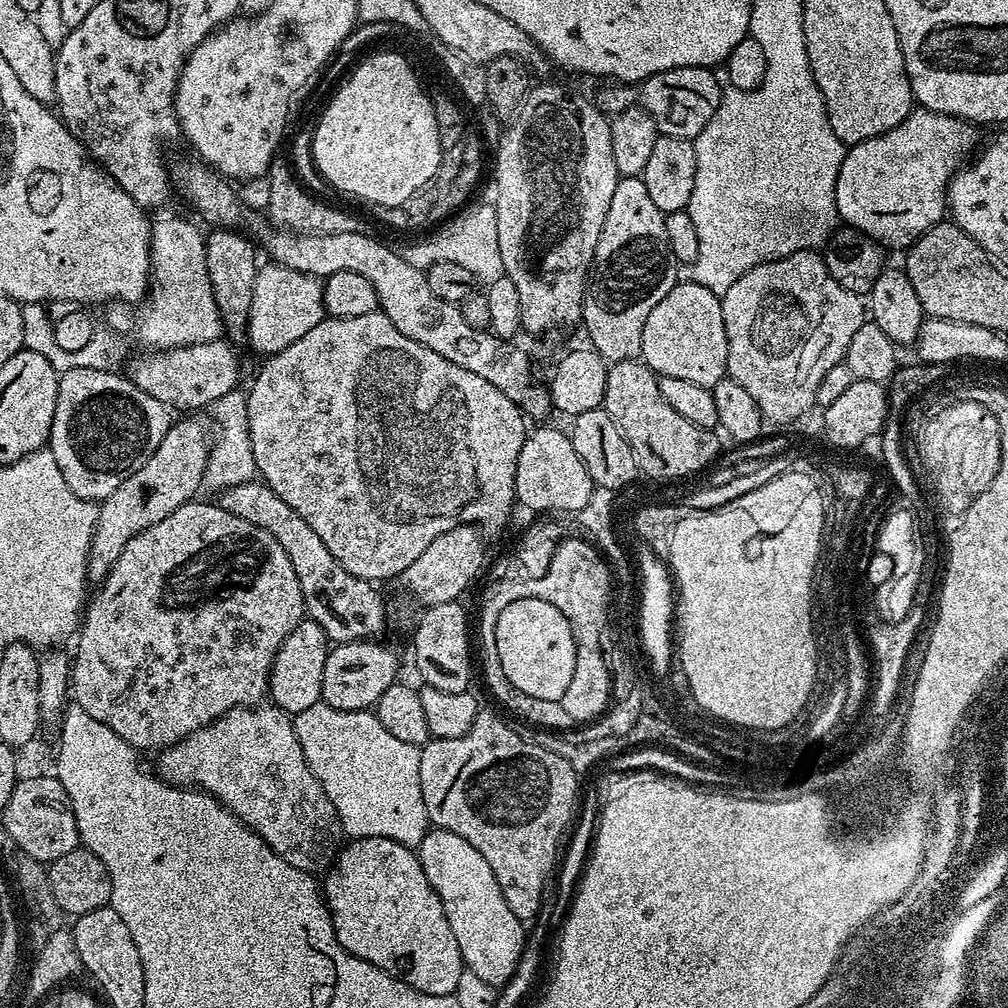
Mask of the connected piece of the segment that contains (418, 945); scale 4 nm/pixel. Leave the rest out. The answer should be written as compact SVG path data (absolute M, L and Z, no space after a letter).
M367 834L361 836L361 840L352 840L349 844L347 841L341 847L334 863L329 867L322 880L324 900L328 904L328 911L332 913L332 925L334 926L334 934L338 938L338 942L352 956L386 970L391 976L397 976L399 980L409 984L416 992L434 994L435 996L453 995L458 986L458 978L462 978L462 974L466 970L464 959L458 950L458 941L454 938L454 930L450 930L450 922L446 922L446 910L442 910L442 902L438 898L434 886L430 886L430 878L426 878L426 870L422 870L419 855L409 845L400 844L397 840L382 838L381 836L369 836Z

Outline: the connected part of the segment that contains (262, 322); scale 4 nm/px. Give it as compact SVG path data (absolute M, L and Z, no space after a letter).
M268 262L265 265L265 268L263 265L256 274L254 302L250 310L246 335L248 335L248 340L252 343L254 351L271 354L290 346L290 342L298 342L298 338L302 338L302 334L314 330L314 326L318 326L318 322L325 319L326 313L324 310L324 286L317 277L307 276L306 273L298 270L284 268L275 262Z

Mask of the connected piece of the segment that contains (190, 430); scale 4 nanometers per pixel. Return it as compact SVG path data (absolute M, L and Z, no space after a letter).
M188 414L180 421L169 423L162 442L158 442L158 450L142 466L142 470L134 470L110 498L99 505L100 513L94 530L94 538L88 555L88 583L92 586L103 584L110 574L114 562L118 562L118 554L126 550L126 542L142 530L154 526L154 522L162 522L162 518L170 518L178 506L195 501L196 491L201 490L204 483L210 439L208 440L207 419L199 420L196 414Z

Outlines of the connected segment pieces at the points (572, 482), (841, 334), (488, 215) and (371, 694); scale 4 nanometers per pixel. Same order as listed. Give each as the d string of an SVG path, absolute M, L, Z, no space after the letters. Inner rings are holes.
M536 428L525 435L516 467L516 500L536 512L532 514L578 514L590 499L593 487L590 470L578 458L578 450L574 450L571 435L565 429Z
M816 250L795 252L781 260L771 260L765 264L754 266L754 270L742 274L742 278L738 278L734 282L734 286L730 286L730 290L724 292L720 305L722 306L722 318L726 322L726 338L728 339L727 375L734 382L738 382L738 386L742 386L754 398L754 402L758 402L758 410L762 410L765 421L772 423L773 420L776 424L784 424L787 420L796 420L808 407L811 409L815 405L818 385L822 382L822 377L833 366L841 364L846 354L846 346L850 346L855 332L858 331L858 326L862 326L866 322L865 301L861 297L855 296L850 290L838 286L838 282L834 282L834 278L830 278L830 270L826 270L823 255Z
M469 203L459 209L455 214L448 217L439 226L433 227L421 240L416 240L408 249L403 249L403 256L410 266L426 270L434 266L434 262L455 262L457 266L462 266L474 274L477 281L485 285L493 284L502 275L502 254L498 247L498 226L497 212L495 205Z
M375 639L355 640L329 647L326 670L322 670L320 698L323 703L334 706L334 710L362 712L376 705L386 688L397 683L400 660L395 650L376 643L380 642Z

